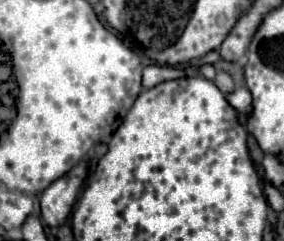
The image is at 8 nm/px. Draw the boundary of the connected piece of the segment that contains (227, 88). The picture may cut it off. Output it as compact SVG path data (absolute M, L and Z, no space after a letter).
M217 71L217 77L215 77L215 85L225 93L225 95L229 95L229 93L233 93L235 91L235 85L233 85L233 79L225 73L225 71Z

